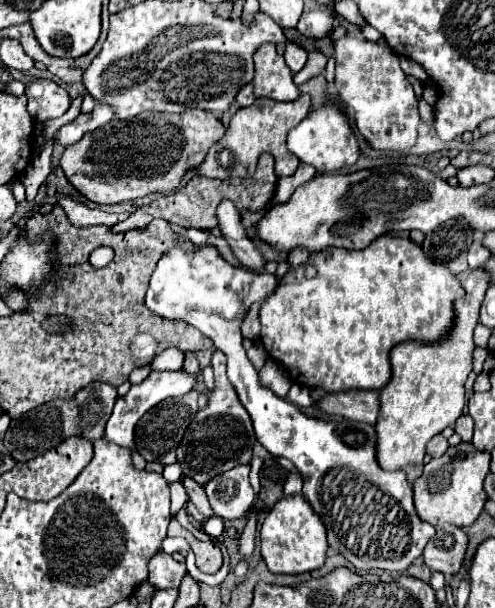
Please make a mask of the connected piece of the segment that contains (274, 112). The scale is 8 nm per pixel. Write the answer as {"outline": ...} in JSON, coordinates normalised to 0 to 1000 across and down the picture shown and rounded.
{"outline":[[[606,155],[602,164],[582,168],[582,171],[570,171],[570,168],[558,168],[558,164],[545,164],[545,161],[521,161],[509,174],[485,178],[469,191],[453,227],[440,230],[432,240],[424,240],[424,247],[416,253],[416,263],[388,280],[404,289],[416,289],[416,293],[444,293],[444,296],[461,293],[461,289],[497,293],[497,289],[513,286],[521,257],[529,250],[545,250],[554,257],[554,266],[558,266],[554,270],[558,289],[562,293],[590,289],[606,266],[594,253],[582,250],[578,220],[598,204],[606,204],[622,191],[622,184],[626,184],[626,158],[622,155]]]}

